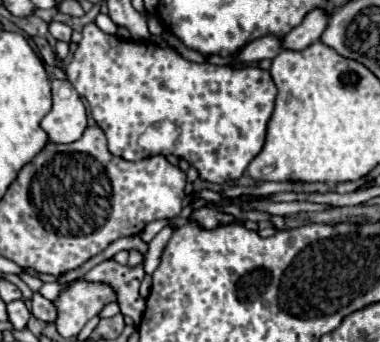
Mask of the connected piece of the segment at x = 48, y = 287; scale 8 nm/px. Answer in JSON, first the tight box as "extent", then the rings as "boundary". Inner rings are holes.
{"extent":[40,283,66,301],"boundary":[[[44,283],[44,287],[40,289],[40,293],[42,293],[46,299],[54,301],[54,299],[58,297],[58,293],[62,293],[62,289],[66,289],[66,285],[60,285],[60,283]]]}

